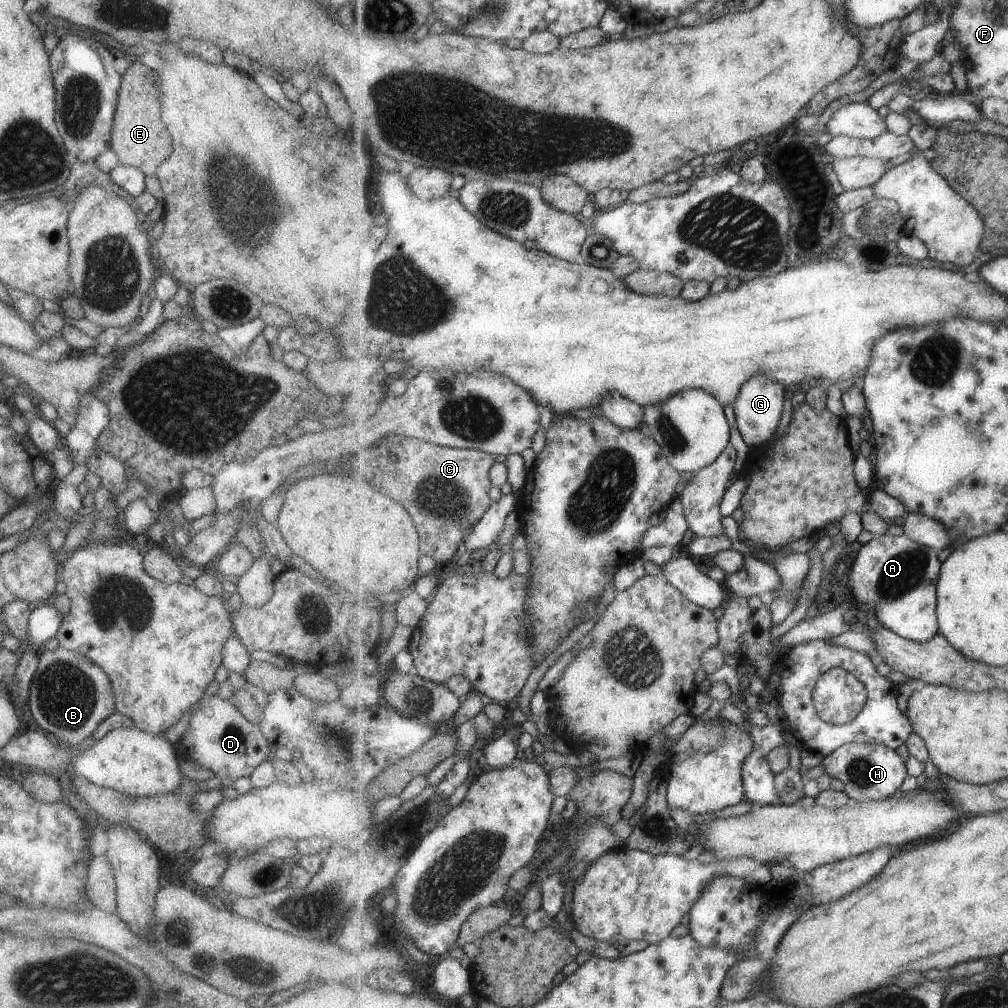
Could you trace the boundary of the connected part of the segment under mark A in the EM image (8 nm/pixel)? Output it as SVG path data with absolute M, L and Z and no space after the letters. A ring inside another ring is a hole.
M878 535L865 543L849 562L848 586L855 605L874 610L880 626L903 638L929 642L940 633L938 580L942 573L939 551L913 542L908 536Z

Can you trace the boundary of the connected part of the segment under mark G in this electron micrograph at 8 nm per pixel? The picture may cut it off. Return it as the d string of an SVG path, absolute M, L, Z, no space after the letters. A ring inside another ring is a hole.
M757 374L739 391L739 396L734 404L737 429L750 449L759 448L759 444L765 444L777 432L777 426L781 422L783 408L785 408L785 404L783 404L785 396L787 396L785 388L779 382L775 382L773 378L767 378L765 374Z

